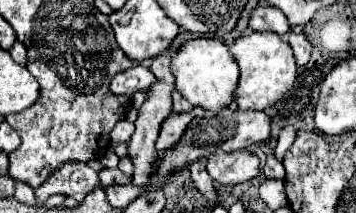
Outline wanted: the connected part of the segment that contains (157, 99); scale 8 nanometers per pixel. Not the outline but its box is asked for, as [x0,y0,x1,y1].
[129,55,175,187]

